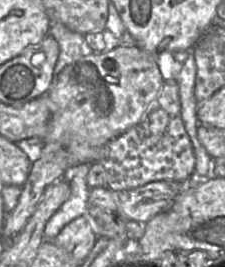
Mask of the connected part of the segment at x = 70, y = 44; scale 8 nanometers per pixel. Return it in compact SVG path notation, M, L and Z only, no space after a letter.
M52 23L49 33L59 45L59 55L54 68L54 78L68 65L77 61L81 56L91 53L82 34L68 29L61 23Z

